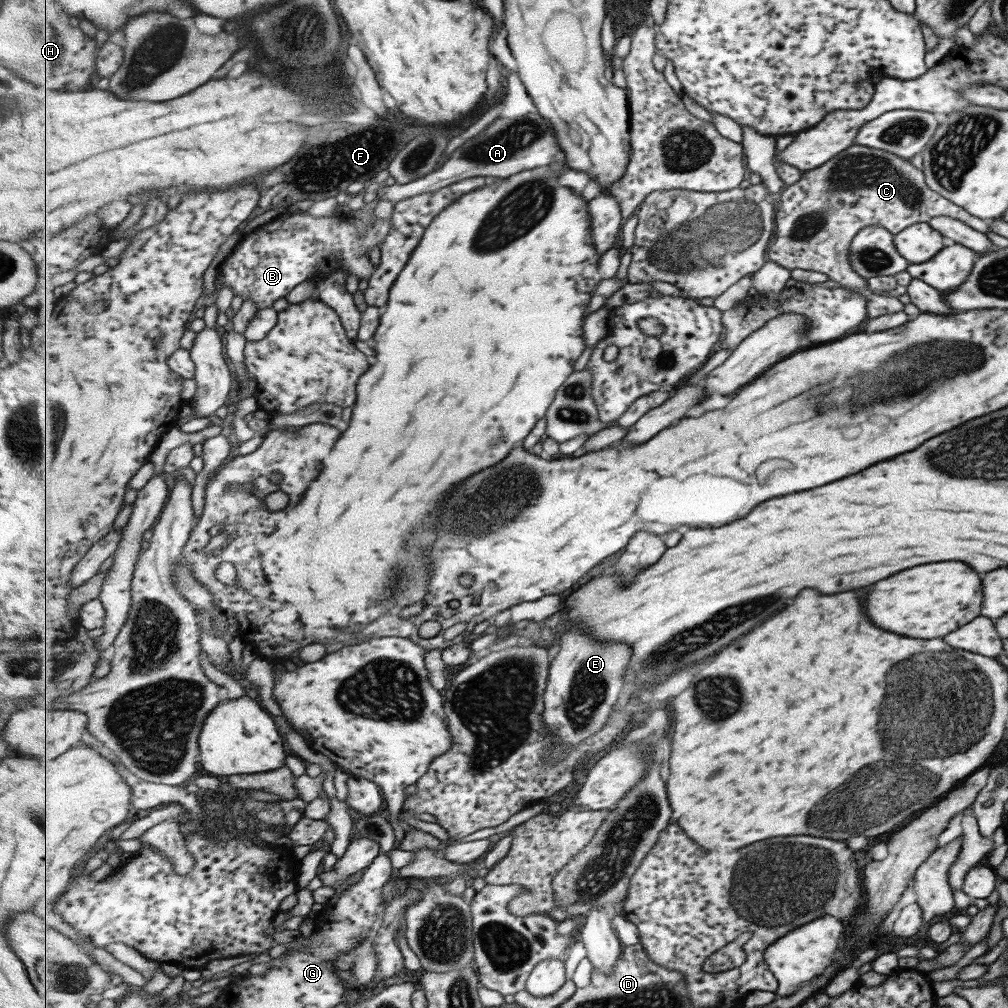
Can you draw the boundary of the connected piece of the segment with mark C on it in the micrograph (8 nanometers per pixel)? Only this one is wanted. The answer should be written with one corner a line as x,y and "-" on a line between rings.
852,144
841,153
835,154
825,164
818,168
804,171
803,178
793,186
787,186
781,193
778,212
778,233
775,242
772,242
768,250
768,260
776,262
789,270
802,268
826,274
829,280
835,281
845,289
855,291
866,298
866,320
893,314
902,310
903,305
897,297
888,297
883,292
871,291
865,284
865,278
861,278
852,268
849,261
849,246
858,230
869,225
882,226
892,235
897,234
906,226
917,222
927,223
934,216
948,216
973,227
979,232
990,231
987,228
989,221
974,217
960,206
950,200
939,196
931,190
924,181
922,170
918,170
909,161
899,158
896,154
884,150
872,149
866,146

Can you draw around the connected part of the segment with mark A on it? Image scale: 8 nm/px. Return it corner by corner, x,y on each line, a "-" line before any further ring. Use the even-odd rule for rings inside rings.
531,112
521,118
499,118
489,125
489,130
483,130
472,139
465,141
459,148
451,153
446,162
430,172
423,178
408,182
379,188
377,197
379,201
389,200
394,204
413,198
419,194
437,192
442,188
461,182
466,178
500,176
512,177
514,174
533,168
549,166
555,154
563,151
556,132
551,124
539,112

